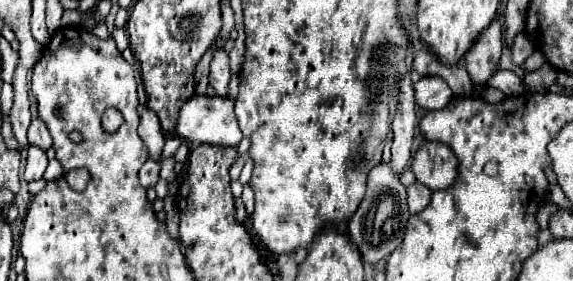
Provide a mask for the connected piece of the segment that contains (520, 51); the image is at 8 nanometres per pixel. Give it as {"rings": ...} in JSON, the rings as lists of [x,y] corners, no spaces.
{"rings":[[[519,33],[515,37],[514,44],[510,48],[510,51],[512,61],[515,64],[523,64],[526,58],[533,53],[534,47],[525,33]]]}

